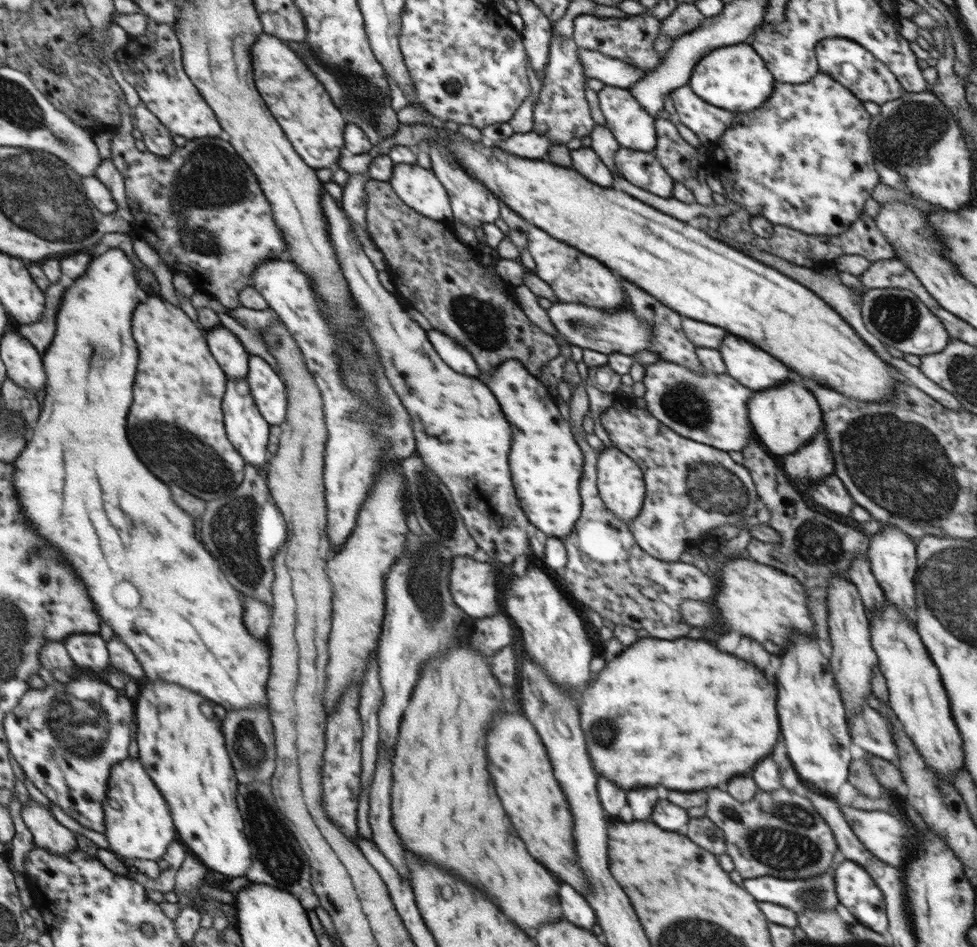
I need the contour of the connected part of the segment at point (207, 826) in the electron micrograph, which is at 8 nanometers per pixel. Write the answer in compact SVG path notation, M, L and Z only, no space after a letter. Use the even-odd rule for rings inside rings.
M146 682L142 692L136 700L139 758L144 758L148 774L160 782L163 797L172 802L175 826L180 826L178 840L208 869L228 879L246 877L252 856L236 804L237 776L220 732L226 710L176 684Z

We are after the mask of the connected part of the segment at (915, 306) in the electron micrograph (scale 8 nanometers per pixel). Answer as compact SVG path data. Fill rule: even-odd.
M870 289L861 300L861 313L873 337L885 345L918 357L938 353L949 343L944 325L914 293L906 289Z

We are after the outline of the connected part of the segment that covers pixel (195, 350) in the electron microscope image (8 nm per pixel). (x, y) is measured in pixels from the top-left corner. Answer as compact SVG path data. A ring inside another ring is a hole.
M156 294L145 296L138 308L136 309L136 342L140 342L140 378L136 378L136 406L132 406L132 442L136 442L136 450L142 452L140 458L144 458L144 462L150 464L148 470L156 470L156 474L160 474L160 478L164 478L164 482L168 482L168 484L172 482L172 484L184 488L186 492L190 492L196 498L216 501L222 498L224 494L236 490L246 476L246 462L236 452L236 449L228 440L226 432L224 432L225 424L222 420L220 404L222 404L222 396L226 392L227 373L223 370L223 367L216 364L214 356L208 350L204 334L196 328L196 324L190 320L185 312L182 312L181 308L174 308L174 305L168 304L168 301Z

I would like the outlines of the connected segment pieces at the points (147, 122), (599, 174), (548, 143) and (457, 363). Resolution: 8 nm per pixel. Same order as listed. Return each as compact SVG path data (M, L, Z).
M143 104L136 106L133 114L148 151L168 156L172 152L172 138L168 136L166 126L163 125L158 116L148 111L148 108Z
M581 147L579 150L572 150L571 163L573 169L580 172L584 178L588 178L590 182L596 182L598 186L604 186L604 188L612 186L611 170L600 160L592 148Z
M534 130L526 134L514 133L504 142L494 142L494 147L502 148L502 151L510 152L520 158L540 158L545 160L547 152L554 146L552 140L546 134L536 134Z
M434 328L427 332L427 337L433 344L435 352L448 366L451 366L456 372L479 378L479 366L466 348L447 334Z

